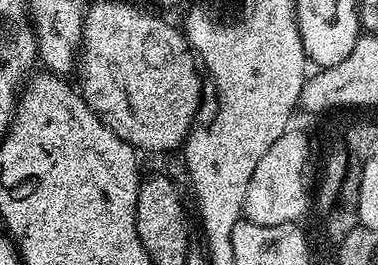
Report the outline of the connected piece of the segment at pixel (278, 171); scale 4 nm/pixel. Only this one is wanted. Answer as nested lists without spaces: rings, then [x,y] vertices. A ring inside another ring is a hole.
[[[295,128],[288,129],[261,156],[257,168],[253,171],[253,180],[249,180],[249,192],[245,192],[243,218],[253,224],[298,223],[299,217],[309,210],[309,192],[307,194],[307,165],[311,162],[311,142]]]

